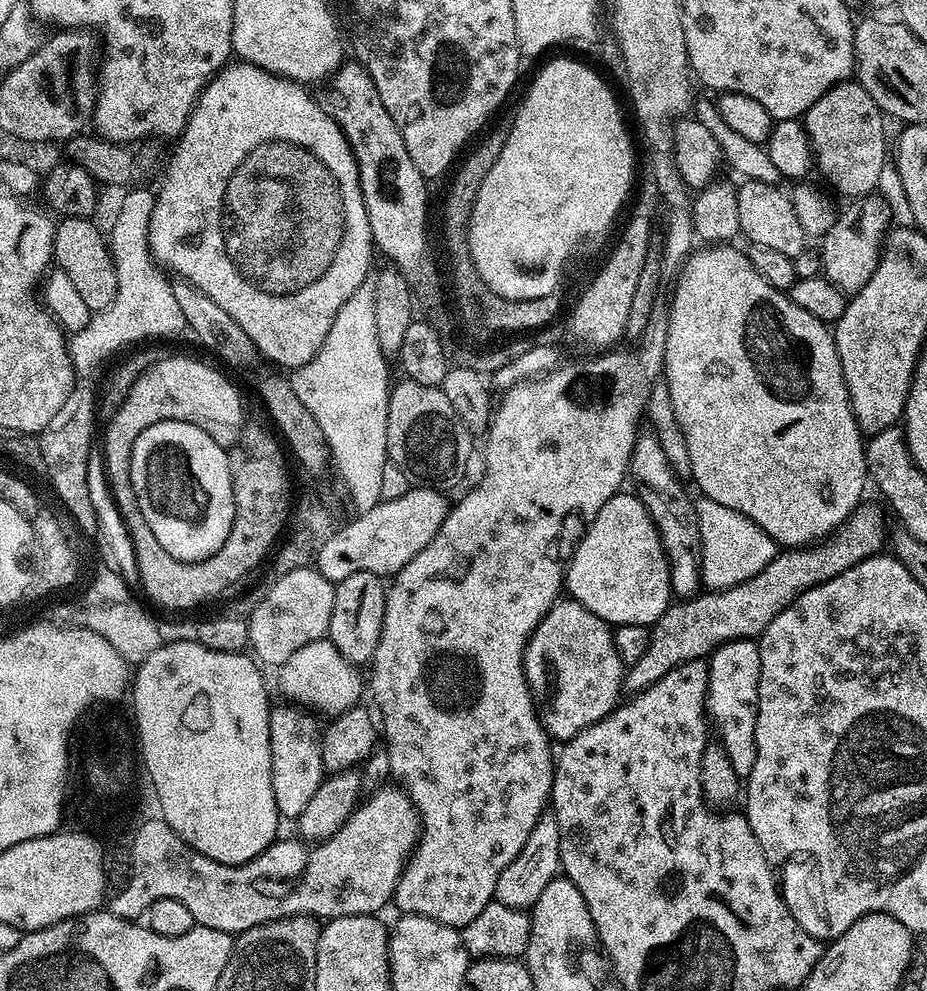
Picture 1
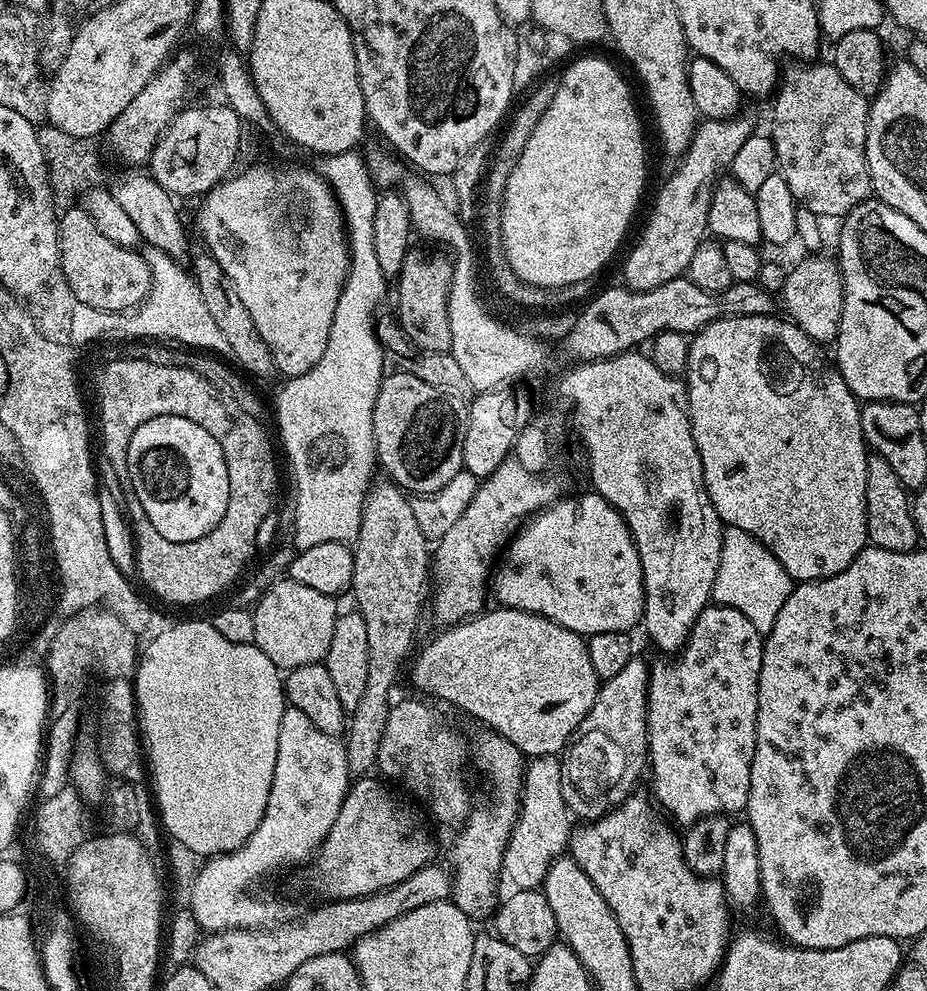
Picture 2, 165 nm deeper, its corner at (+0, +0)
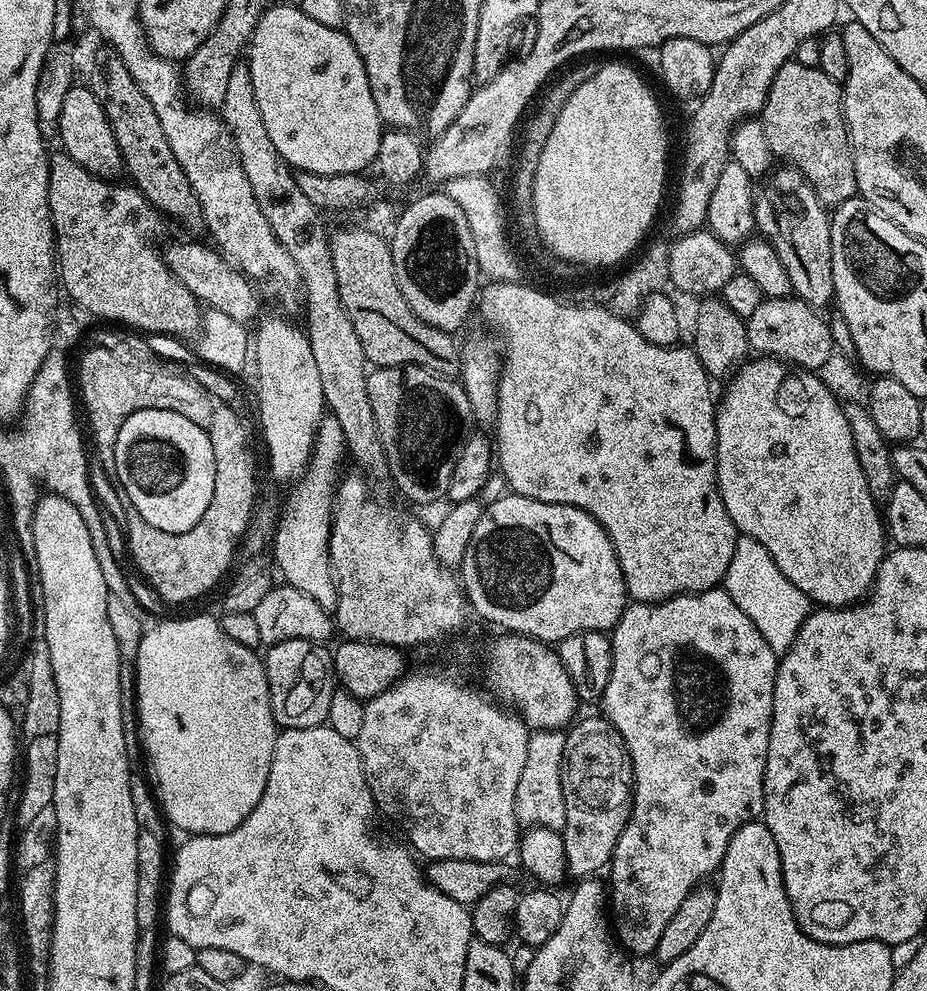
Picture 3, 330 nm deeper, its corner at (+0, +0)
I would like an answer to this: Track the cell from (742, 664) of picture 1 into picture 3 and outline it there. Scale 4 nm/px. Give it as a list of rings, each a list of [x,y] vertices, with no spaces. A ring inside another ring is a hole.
[[[717,586],[705,592],[690,592],[675,596],[669,600],[659,600],[656,604],[629,603],[620,616],[615,628],[611,629],[612,669],[606,682],[606,690],[602,697],[602,715],[618,730],[624,740],[624,748],[628,752],[628,763],[632,766],[632,813],[618,838],[618,846],[614,846],[610,873],[610,920],[614,925],[614,935],[621,945],[633,957],[651,957],[658,946],[658,938],[662,938],[662,930],[674,918],[674,910],[686,902],[697,884],[703,884],[708,875],[719,869],[722,858],[726,854],[726,846],[730,846],[730,838],[734,830],[743,824],[757,819],[764,810],[764,771],[766,770],[766,754],[770,746],[770,722],[774,710],[774,682],[778,653],[766,646],[766,638],[758,634],[754,622],[734,606],[734,598]]]

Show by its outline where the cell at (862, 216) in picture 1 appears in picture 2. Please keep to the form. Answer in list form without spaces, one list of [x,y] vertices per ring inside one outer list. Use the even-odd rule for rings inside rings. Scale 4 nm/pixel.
[[[808,254],[805,260],[788,268],[788,277],[784,283],[782,299],[787,319],[797,324],[812,340],[817,342],[835,341],[842,322],[844,305],[844,279],[840,265],[835,259],[824,254]]]

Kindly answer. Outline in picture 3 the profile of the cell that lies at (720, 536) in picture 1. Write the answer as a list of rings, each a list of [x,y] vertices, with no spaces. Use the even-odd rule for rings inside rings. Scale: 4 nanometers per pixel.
[[[743,534],[737,535],[734,558],[730,558],[730,566],[724,575],[722,587],[730,594],[730,598],[734,598],[734,606],[738,606],[738,610],[742,610],[742,614],[746,614],[746,618],[750,618],[750,622],[754,622],[758,634],[762,634],[762,638],[766,638],[766,646],[770,646],[770,650],[774,650],[778,654],[787,652],[788,647],[794,642],[802,622],[809,614],[810,601],[806,594],[802,594],[802,590],[798,590],[798,586],[794,586],[794,582],[790,582],[790,578],[786,578],[786,574],[782,574],[782,570],[778,570],[778,562],[774,562],[774,558],[770,558],[770,554],[766,550],[766,546],[762,546],[762,542]]]

